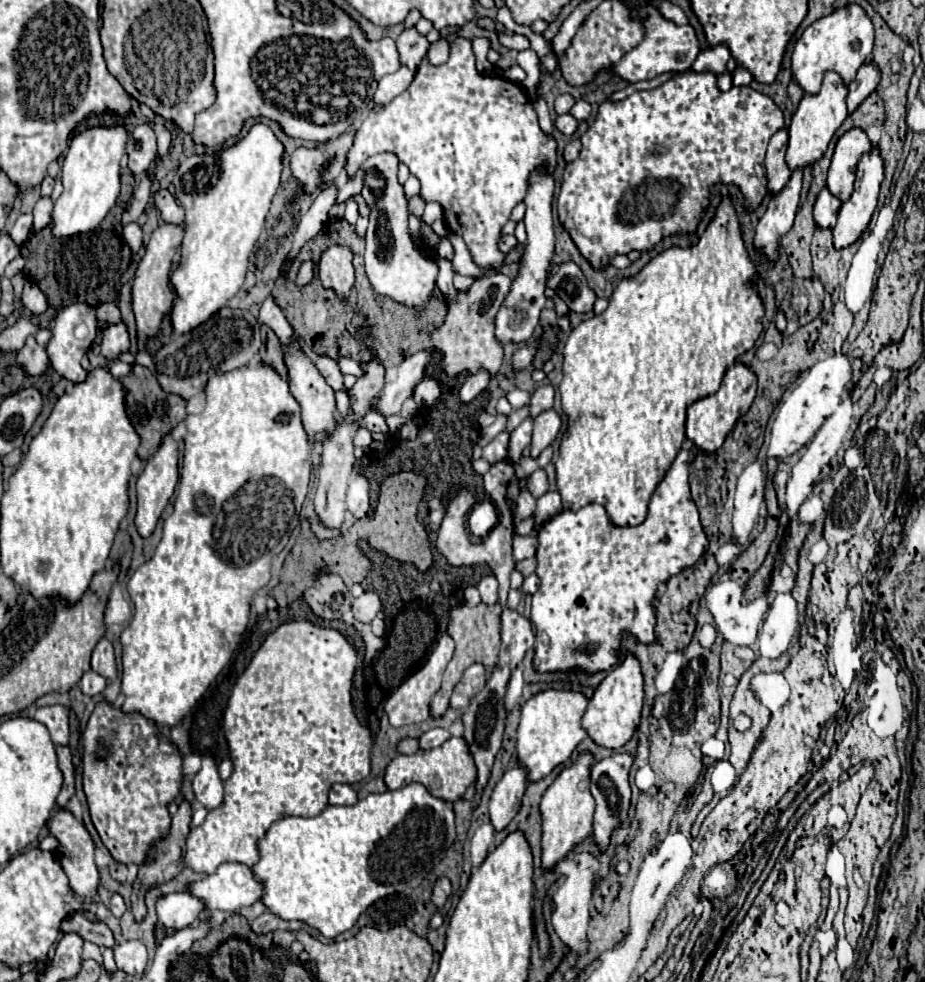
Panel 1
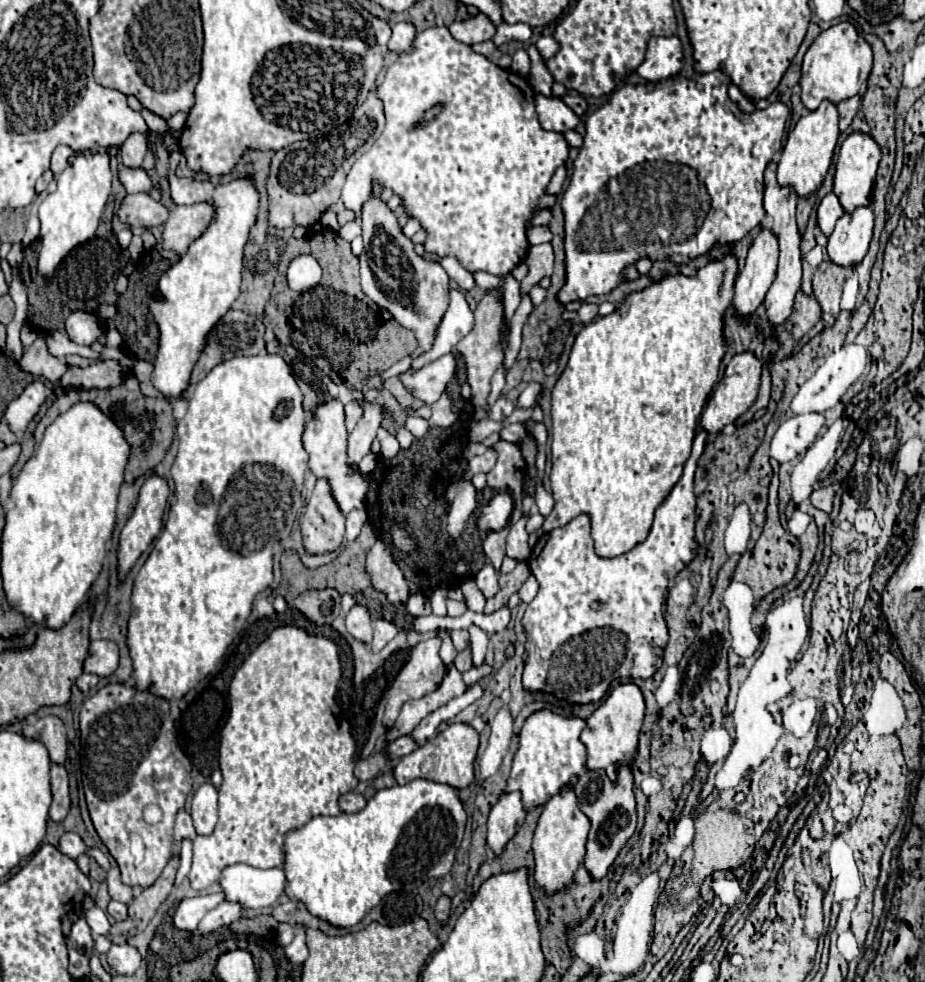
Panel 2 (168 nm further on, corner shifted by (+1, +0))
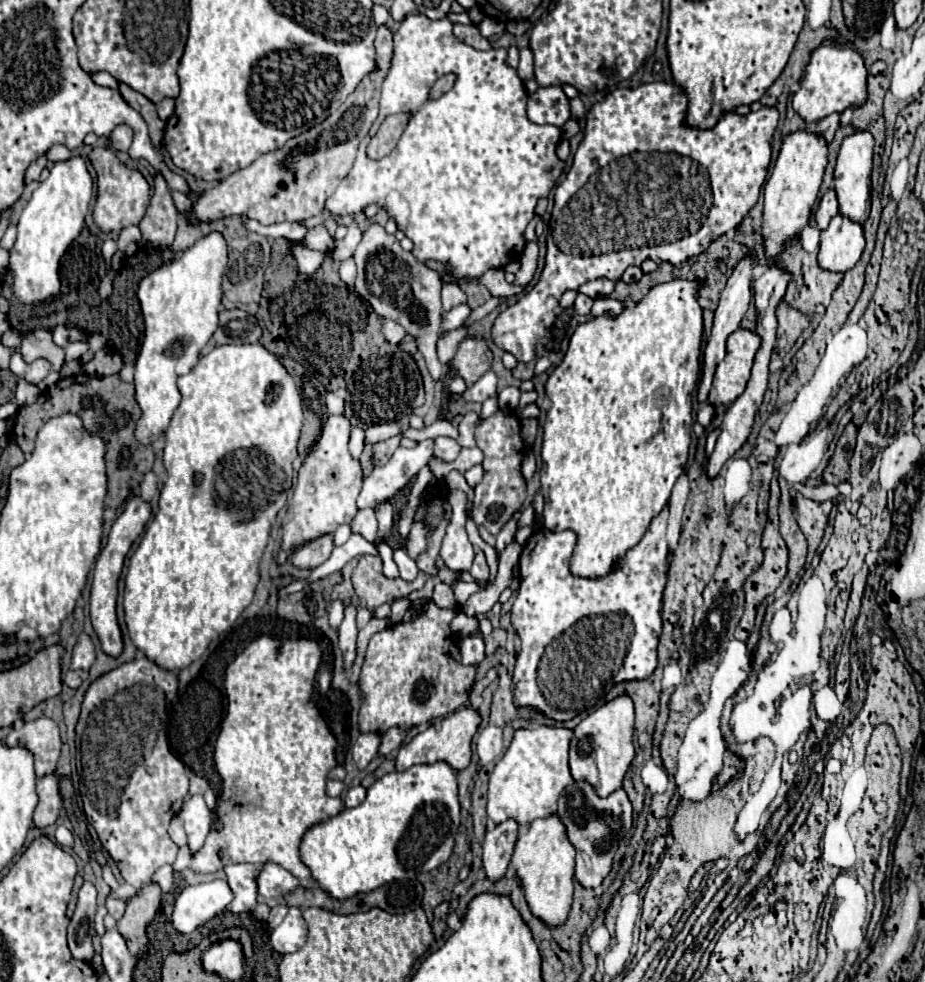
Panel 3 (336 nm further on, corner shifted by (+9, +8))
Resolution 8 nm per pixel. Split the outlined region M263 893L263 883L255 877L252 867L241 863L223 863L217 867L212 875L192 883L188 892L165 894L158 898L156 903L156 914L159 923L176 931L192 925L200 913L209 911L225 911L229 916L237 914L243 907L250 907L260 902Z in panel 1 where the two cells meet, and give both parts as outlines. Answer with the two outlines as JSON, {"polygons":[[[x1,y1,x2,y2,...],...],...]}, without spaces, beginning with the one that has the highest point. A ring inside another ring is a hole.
{"polygons":[[[223,863,212,875,192,883,189,891,206,901,206,910,225,911,229,916,243,907,260,902,263,883,255,877,252,867,241,863]],[[190,891,176,892,158,898,156,908,159,923,168,930,176,931,192,925,197,916,206,911,206,901]]]}

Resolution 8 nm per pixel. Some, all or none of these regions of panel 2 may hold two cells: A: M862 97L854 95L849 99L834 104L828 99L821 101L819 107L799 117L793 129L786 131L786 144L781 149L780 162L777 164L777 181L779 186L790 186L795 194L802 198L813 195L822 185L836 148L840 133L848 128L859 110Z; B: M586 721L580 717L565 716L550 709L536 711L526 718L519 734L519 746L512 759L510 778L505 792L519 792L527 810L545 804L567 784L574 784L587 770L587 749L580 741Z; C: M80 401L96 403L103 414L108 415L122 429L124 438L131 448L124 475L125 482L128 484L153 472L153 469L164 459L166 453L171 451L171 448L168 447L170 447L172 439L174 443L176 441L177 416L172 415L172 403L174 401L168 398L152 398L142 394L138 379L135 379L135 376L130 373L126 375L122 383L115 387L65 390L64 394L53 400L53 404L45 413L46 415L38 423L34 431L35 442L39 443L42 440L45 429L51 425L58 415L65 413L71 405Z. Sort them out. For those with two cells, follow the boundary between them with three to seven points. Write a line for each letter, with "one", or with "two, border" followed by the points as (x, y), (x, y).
A: two, border (837, 104), (838, 127), (841, 131)
B: one
C: one

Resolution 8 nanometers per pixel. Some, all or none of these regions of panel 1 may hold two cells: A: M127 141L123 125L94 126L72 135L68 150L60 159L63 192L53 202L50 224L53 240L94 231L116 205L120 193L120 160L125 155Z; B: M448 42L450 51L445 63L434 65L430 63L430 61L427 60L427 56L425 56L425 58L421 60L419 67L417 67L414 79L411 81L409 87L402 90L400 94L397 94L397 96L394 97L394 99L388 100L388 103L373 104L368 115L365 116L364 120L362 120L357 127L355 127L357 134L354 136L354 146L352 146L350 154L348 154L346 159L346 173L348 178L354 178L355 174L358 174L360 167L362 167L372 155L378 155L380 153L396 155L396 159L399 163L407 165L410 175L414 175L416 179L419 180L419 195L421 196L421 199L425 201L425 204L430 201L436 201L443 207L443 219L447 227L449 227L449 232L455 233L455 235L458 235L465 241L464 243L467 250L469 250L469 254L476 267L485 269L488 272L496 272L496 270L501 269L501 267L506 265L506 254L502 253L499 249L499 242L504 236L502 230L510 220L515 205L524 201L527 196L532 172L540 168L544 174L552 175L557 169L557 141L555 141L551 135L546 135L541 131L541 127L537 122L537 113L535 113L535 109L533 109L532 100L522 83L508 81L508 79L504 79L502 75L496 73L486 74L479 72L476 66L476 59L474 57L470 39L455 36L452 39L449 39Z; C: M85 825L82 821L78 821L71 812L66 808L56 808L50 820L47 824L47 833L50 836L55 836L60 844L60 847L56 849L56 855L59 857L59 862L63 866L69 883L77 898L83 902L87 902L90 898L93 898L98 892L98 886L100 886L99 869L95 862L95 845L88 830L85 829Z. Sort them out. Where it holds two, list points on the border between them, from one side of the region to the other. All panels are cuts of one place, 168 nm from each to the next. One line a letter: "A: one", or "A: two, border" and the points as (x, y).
A: one
B: one
C: one

